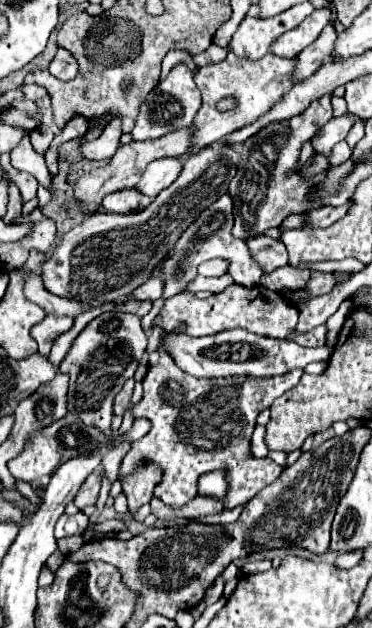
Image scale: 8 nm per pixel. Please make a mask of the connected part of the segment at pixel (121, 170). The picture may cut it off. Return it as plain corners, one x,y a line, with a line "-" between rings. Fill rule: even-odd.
183,128
181,132
171,132
169,136
161,136
157,140
147,140
147,142
129,142
127,146
119,146
117,154
111,158
111,162
103,168
91,170
85,176
81,176
75,182
75,202
79,206
81,212
85,214
95,214
101,208
101,200
117,190
125,190
125,188
133,188
137,184
137,180
141,180
145,166
151,164
153,160
159,158
169,158
169,156
181,156
187,152
189,148
189,132
191,128
-
105,194
105,196
103,196

